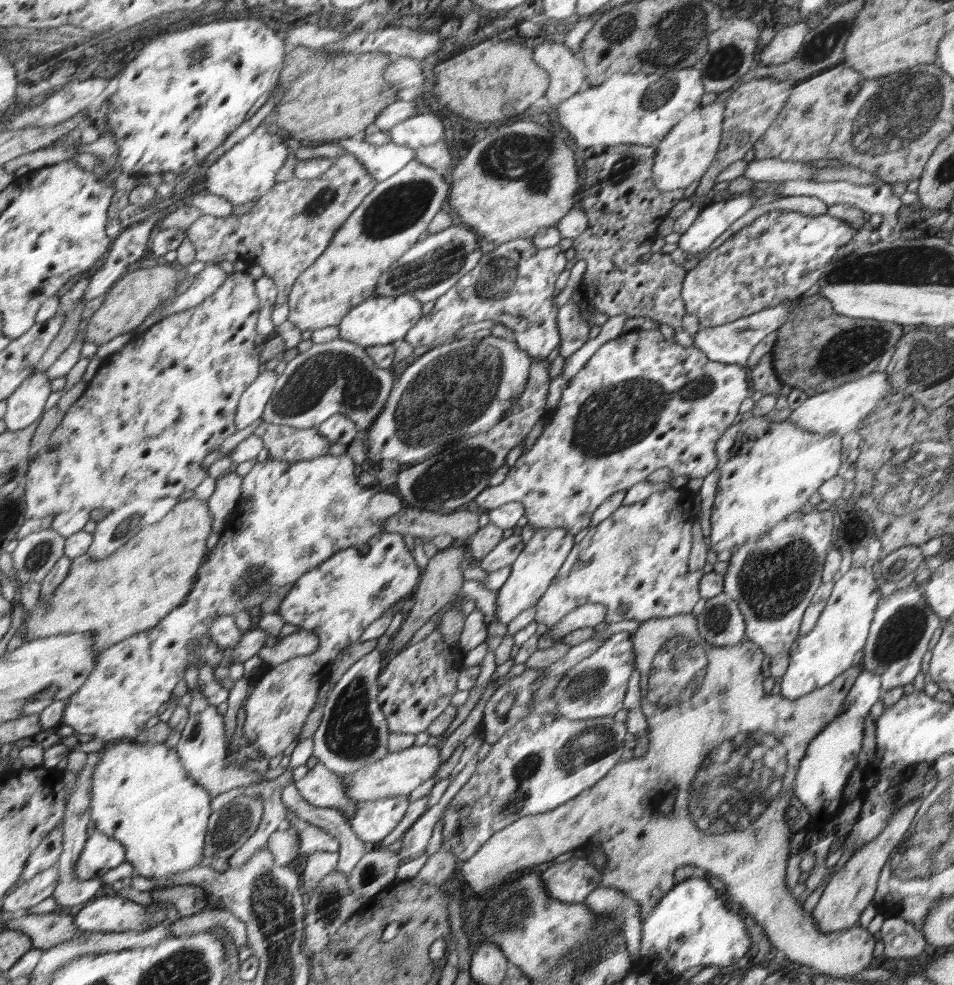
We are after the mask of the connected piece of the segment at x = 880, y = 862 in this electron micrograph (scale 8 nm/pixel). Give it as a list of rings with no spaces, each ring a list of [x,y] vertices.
[[[916,797],[912,799],[905,807],[899,808],[899,810],[894,813],[893,818],[890,819],[889,823],[885,826],[885,830],[878,835],[876,839],[869,842],[865,847],[860,848],[860,850],[856,850],[850,859],[842,866],[841,870],[832,875],[826,887],[823,888],[823,893],[821,894],[818,904],[816,904],[814,910],[812,910],[813,917],[815,920],[817,920],[815,924],[817,924],[822,931],[838,932],[858,925],[858,918],[860,918],[860,914],[862,914],[862,912],[866,910],[866,906],[872,902],[874,892],[877,892],[876,882],[880,882],[878,880],[878,874],[881,874],[881,871],[884,870],[884,866],[886,861],[889,859],[889,856],[892,854],[895,848],[897,848],[901,840],[910,832],[916,812],[920,810],[921,802],[922,801]]]

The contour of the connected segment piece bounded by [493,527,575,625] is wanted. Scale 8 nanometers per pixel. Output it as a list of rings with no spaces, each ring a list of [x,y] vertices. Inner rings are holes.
[[[565,528],[536,531],[529,542],[523,546],[522,552],[516,557],[516,560],[509,566],[511,568],[509,577],[497,590],[493,619],[508,625],[522,611],[534,607],[545,594],[574,545],[574,534],[569,533]]]

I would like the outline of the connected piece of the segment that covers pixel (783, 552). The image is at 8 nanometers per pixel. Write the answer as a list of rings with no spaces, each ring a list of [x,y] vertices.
[[[793,512],[762,539],[750,539],[729,560],[723,593],[733,597],[745,615],[746,636],[766,656],[788,651],[799,637],[799,626],[812,596],[824,582],[824,558],[832,532],[832,514]]]

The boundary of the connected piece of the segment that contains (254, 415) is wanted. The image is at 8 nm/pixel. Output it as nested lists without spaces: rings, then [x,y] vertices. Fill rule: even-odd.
[[[266,369],[266,372],[262,372],[249,384],[248,390],[240,398],[237,414],[238,430],[250,426],[256,419],[260,420],[275,387],[277,377],[273,370]]]

